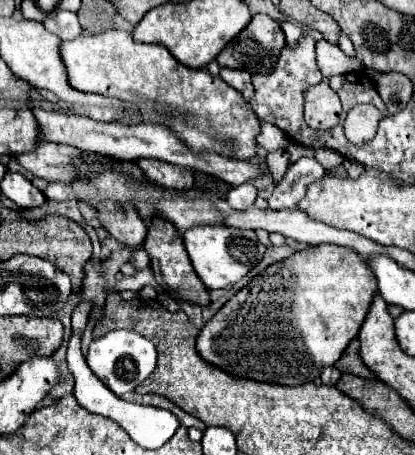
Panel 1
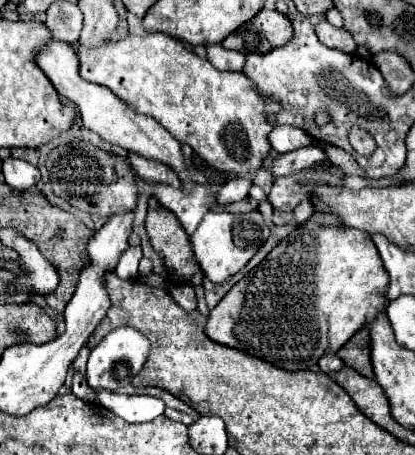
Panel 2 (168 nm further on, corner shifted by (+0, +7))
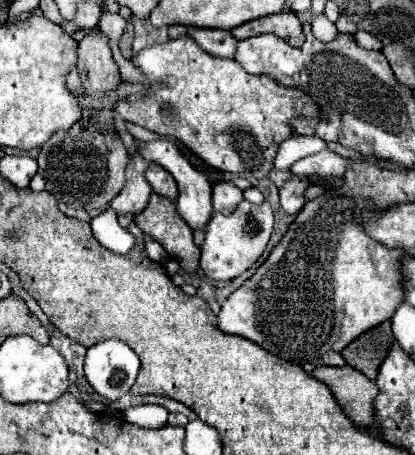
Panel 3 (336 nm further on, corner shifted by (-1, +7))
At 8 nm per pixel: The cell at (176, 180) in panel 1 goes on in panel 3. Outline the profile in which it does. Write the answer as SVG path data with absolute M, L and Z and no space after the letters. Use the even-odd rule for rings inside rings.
M150 163L150 167L146 169L146 179L148 179L148 183L152 185L152 189L154 189L158 195L168 197L168 199L172 199L172 201L178 197L178 187L176 187L174 177L172 177L166 169L162 169L160 165Z

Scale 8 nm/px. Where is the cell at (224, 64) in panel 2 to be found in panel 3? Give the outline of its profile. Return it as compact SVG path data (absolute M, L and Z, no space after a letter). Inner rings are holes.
M186 27L188 37L192 37L204 51L216 57L234 57L236 53L236 39L230 31L224 29L200 29L200 27Z

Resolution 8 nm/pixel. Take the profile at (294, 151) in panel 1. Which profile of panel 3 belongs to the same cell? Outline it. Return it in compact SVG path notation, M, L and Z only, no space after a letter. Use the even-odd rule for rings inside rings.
M320 151L310 157L304 157L292 165L292 175L304 175L304 177L344 177L350 161L332 153L332 151Z

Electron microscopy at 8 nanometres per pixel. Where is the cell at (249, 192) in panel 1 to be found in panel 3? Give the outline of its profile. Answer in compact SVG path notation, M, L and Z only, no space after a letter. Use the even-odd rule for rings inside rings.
M216 183L212 189L212 203L214 211L220 211L224 215L232 213L236 205L242 201L242 191L232 183Z

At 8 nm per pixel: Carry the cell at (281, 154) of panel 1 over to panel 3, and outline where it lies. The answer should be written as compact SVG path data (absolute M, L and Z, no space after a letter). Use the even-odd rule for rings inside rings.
M292 177L290 181L286 181L286 185L280 189L280 203L286 213L296 215L304 207L306 187L308 187L308 181L302 177Z

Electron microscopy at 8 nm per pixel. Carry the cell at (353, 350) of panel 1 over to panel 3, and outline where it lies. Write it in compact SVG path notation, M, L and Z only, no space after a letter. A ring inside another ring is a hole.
M390 321L366 331L364 335L360 335L356 341L352 341L344 351L342 357L346 359L346 363L354 369L358 369L360 373L364 373L368 379L376 379L378 375L378 367L382 365L384 357L388 355L388 351L394 345L394 335L390 329Z

